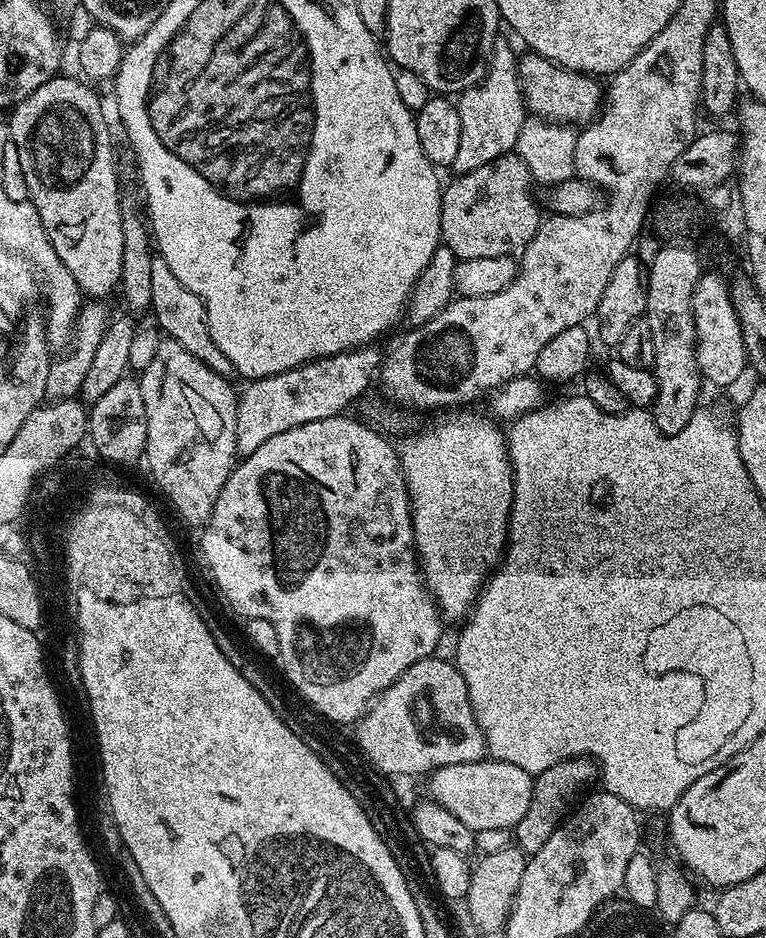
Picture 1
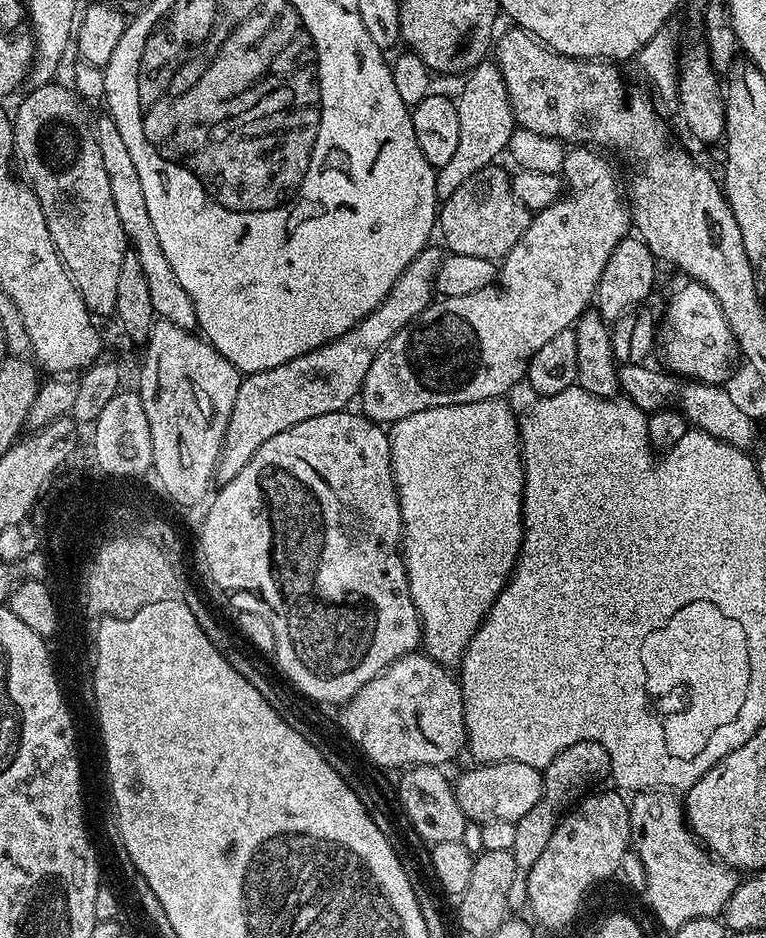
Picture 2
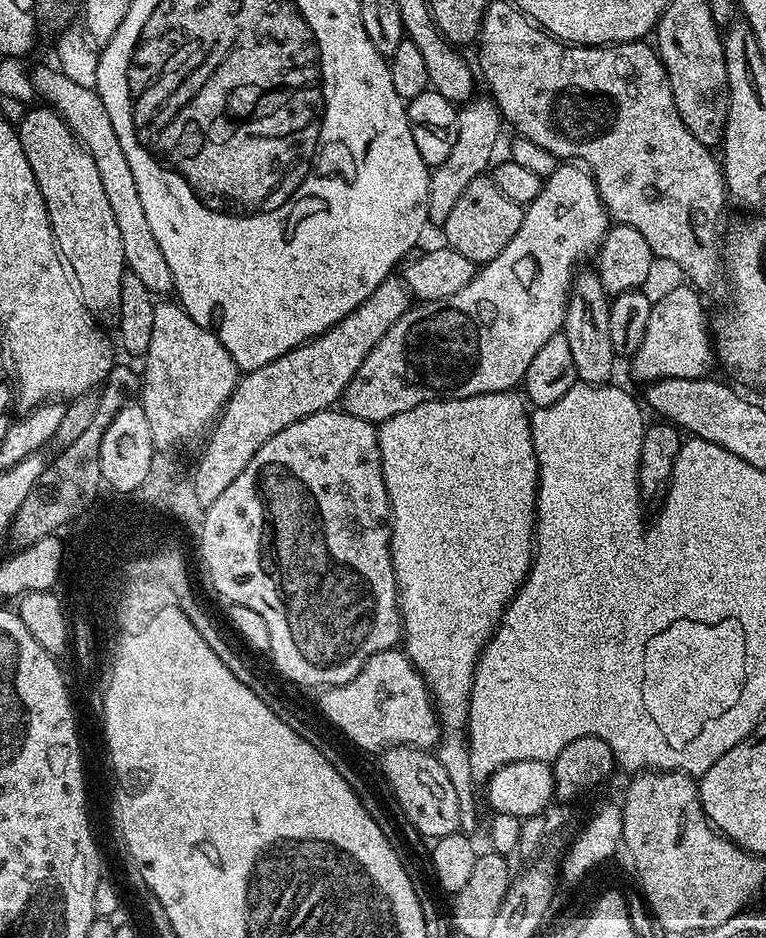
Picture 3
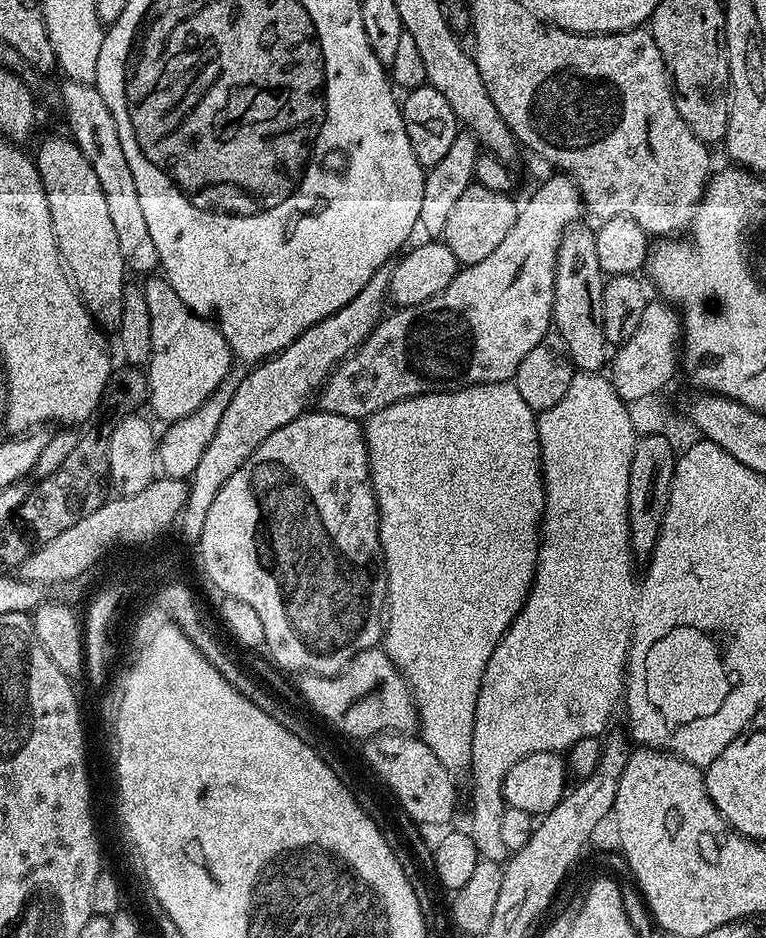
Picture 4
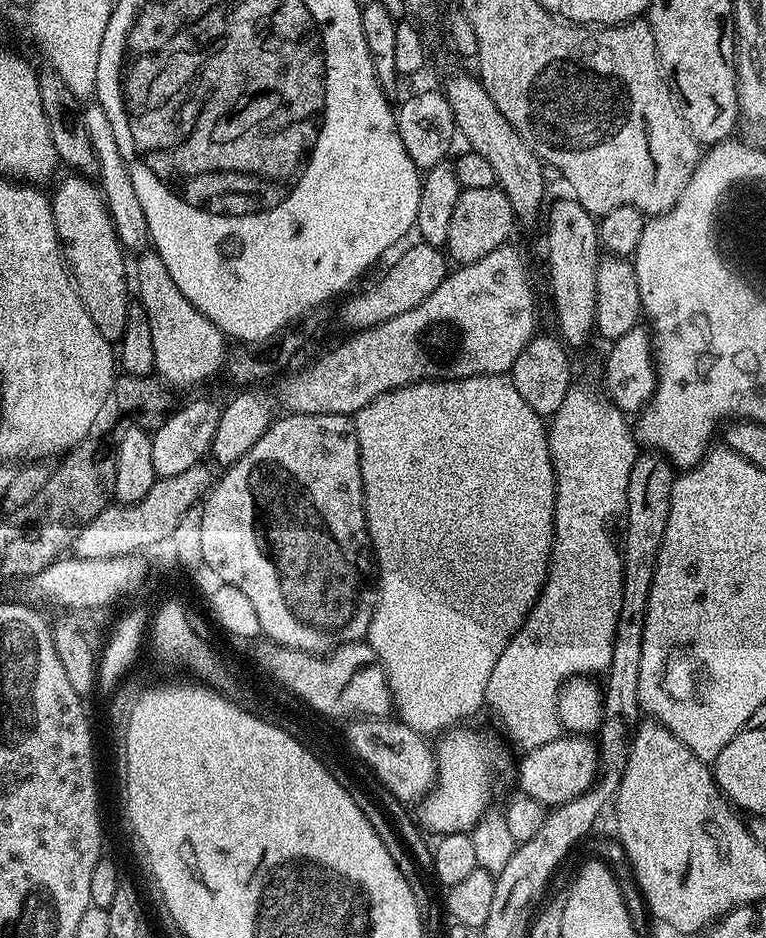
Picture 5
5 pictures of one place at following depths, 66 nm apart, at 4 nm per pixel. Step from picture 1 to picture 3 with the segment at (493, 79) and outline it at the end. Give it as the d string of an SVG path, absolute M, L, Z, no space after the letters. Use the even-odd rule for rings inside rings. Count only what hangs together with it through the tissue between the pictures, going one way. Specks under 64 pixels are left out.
M477 95L467 101L458 111L458 139L450 149L446 162L431 169L428 178L428 224L442 226L446 218L450 218L450 210L454 210L462 190L470 186L474 178L485 175L493 163L492 151L496 148L496 139L502 129L502 117L496 101L487 95Z

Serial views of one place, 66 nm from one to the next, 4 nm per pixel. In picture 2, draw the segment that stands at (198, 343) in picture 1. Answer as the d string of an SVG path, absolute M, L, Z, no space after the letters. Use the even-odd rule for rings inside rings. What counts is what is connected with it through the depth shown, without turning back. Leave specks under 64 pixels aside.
M107 114L101 116L101 120L95 121L94 124L98 150L102 150L102 162L106 166L106 178L110 178L110 194L114 197L114 210L118 210L118 222L122 222L124 239L130 245L130 250L138 254L138 262L146 274L150 302L154 302L154 310L159 319L174 322L174 326L195 329L194 302L190 302L190 294L186 294L182 282L178 282L178 277L175 276L174 269L170 267L170 261L158 242L154 221L151 220L150 210L146 206L146 197L142 195L142 178L138 178L138 170L134 170L130 150L126 150L126 142L122 142L122 134L118 134L118 126L112 117Z

